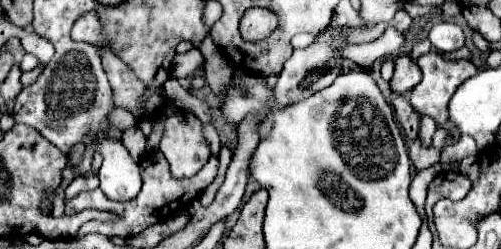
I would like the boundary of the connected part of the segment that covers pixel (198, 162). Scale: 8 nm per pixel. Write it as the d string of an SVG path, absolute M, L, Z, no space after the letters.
M175 109L167 115L161 153L171 165L173 177L191 177L211 157L209 143L203 137L203 123L189 111Z

